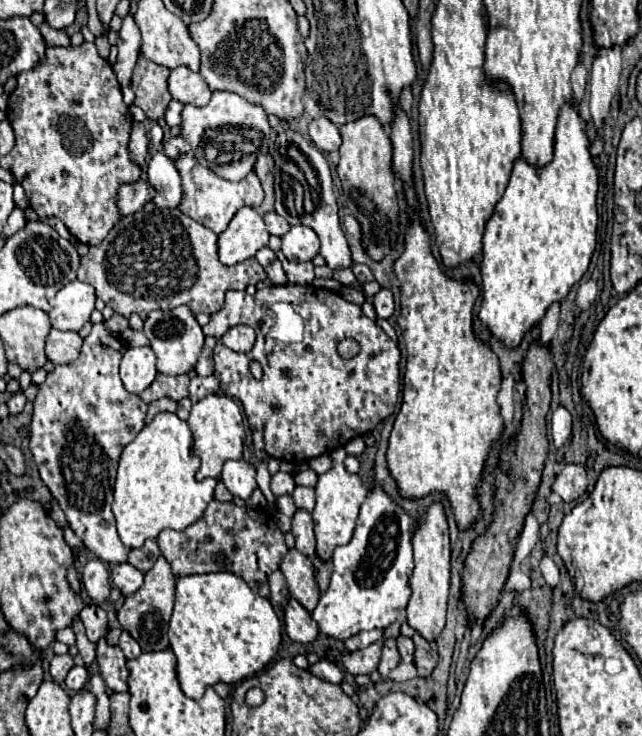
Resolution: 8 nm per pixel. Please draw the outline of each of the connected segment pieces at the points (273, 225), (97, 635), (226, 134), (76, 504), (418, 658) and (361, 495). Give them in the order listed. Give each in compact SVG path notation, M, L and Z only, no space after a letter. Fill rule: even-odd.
M275 211L267 213L263 219L265 219L265 227L267 227L267 231L269 231L271 235L283 237L283 235L289 231L289 223L287 223L285 219L281 219Z
M97 603L85 605L85 607L81 609L79 617L81 617L81 621L83 621L85 629L87 629L87 637L89 637L93 643L97 643L97 641L105 635L105 631L107 631L107 615L105 615L105 611L101 609L101 605L97 605Z
M215 91L211 101L203 107L193 107L193 105L183 107L181 135L191 143L197 161L227 181L241 181L253 169L255 159L269 151L269 133L271 133L271 127L263 107L249 103L245 97L233 91Z
M105 321L95 323L91 333L85 337L85 345L81 349L79 359L67 365L55 365L53 371L47 373L47 379L39 385L39 393L33 401L33 421L31 421L31 453L39 467L39 475L43 483L49 487L51 495L59 501L59 507L67 515L71 529L85 543L85 547L95 553L105 563L127 563L127 549L121 543L115 519L111 513L113 503L113 483L117 475L117 465L121 451L129 445L139 431L145 427L147 405L139 399L139 395L129 393L119 377L119 361L125 353L125 345L117 335L113 335Z
M417 633L413 635L413 643L415 643L415 667L417 667L417 673L419 673L419 677L429 677L433 673L433 667L437 665L437 653Z
M339 447L331 453L333 459L333 467L319 475L319 483L315 487L315 495L317 495L317 505L313 509L313 521L315 521L315 537L317 537L317 555L321 559L331 559L335 547L349 543L353 529L355 529L355 519L359 515L359 507L365 501L365 495L369 493L367 485L363 483L363 479L359 477L359 473L349 473L343 467L343 459L347 457L345 449Z

